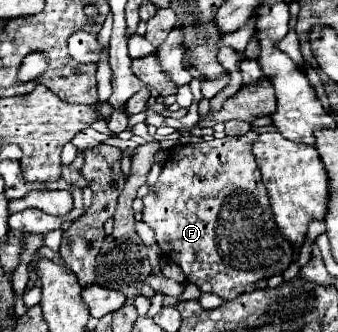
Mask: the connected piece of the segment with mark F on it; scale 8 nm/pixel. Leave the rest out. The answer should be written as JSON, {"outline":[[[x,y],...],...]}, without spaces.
{"outline":[[[250,130],[244,136],[224,136],[172,148],[158,182],[142,200],[142,220],[156,232],[162,256],[178,264],[186,280],[196,284],[200,292],[212,292],[224,300],[234,300],[234,296],[240,296],[258,280],[284,272],[294,258],[292,244],[274,224],[268,192],[252,156],[252,144],[256,138],[258,132]]]}

